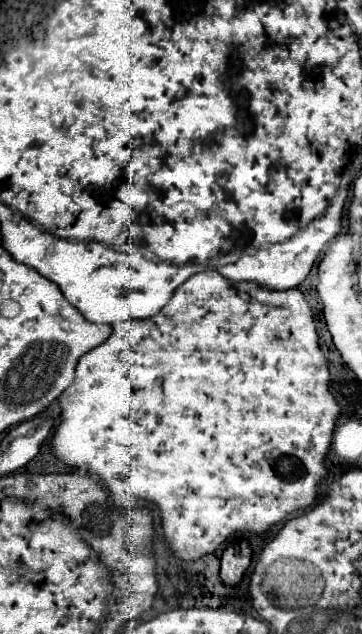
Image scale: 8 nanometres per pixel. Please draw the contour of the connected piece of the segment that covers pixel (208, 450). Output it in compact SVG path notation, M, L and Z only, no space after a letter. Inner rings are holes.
M205 270L189 278L177 288L169 304L149 320L127 320L111 324L111 336L97 348L89 350L75 366L75 380L59 396L61 422L51 438L51 452L57 460L73 468L85 468L99 476L109 488L113 502L125 510L135 510L135 502L159 508L163 536L167 548L177 560L195 562L213 554L221 544L241 536L261 536L289 514L305 510L317 502L319 484L327 476L325 456L331 446L335 422L341 414L337 400L329 392L329 366L319 348L319 336L311 306L303 294L293 288L289 292L269 292L259 284L229 284L217 270Z

